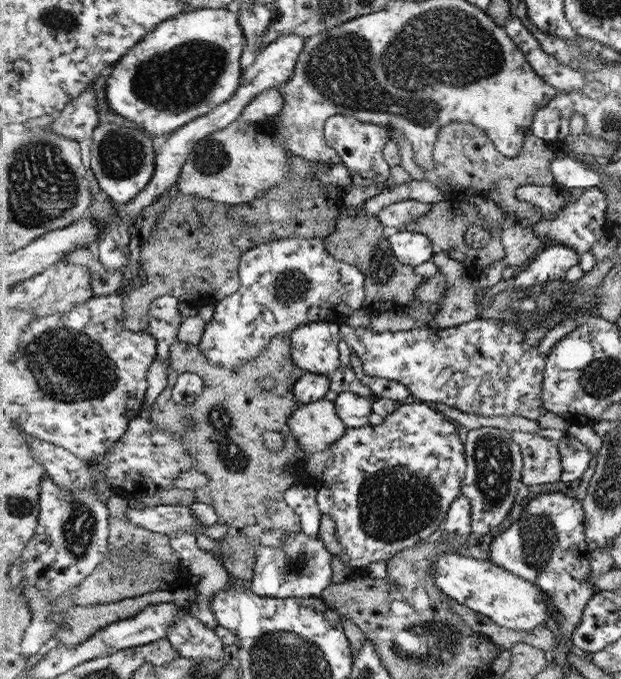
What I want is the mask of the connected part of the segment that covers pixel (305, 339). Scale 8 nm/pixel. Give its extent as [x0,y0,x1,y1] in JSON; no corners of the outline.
[291,322,341,374]

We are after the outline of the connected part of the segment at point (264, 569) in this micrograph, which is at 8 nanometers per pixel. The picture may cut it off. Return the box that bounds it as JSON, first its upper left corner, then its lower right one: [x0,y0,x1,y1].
[250,532,332,598]

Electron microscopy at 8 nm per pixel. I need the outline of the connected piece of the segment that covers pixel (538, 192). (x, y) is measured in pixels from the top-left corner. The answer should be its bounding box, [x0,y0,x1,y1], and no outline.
[516,184,566,220]

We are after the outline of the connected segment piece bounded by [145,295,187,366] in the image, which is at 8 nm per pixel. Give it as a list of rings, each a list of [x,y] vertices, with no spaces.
[[[174,296],[156,298],[151,306],[153,324],[145,330],[156,336],[160,359],[164,359],[170,366],[173,363],[171,348],[179,341],[180,327],[187,318],[180,314],[178,304],[180,300]]]

